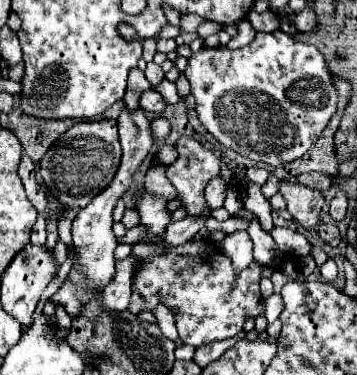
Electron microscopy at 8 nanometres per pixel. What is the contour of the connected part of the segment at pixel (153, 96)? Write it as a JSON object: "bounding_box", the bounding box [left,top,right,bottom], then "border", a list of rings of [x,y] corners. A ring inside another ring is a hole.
{"bounding_box":[139,88,167,116],"border":[[[151,88],[149,92],[143,92],[143,96],[141,96],[141,100],[139,100],[139,106],[141,106],[145,112],[151,112],[151,114],[155,114],[155,116],[161,116],[161,114],[165,112],[165,108],[167,108],[165,100],[161,98],[161,94],[157,94],[153,88]]]}

